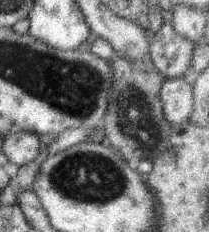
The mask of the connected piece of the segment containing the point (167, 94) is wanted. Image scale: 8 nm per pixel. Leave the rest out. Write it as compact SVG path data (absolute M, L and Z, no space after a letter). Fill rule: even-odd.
M191 77L165 79L160 89L164 118L172 125L189 120L193 109Z

